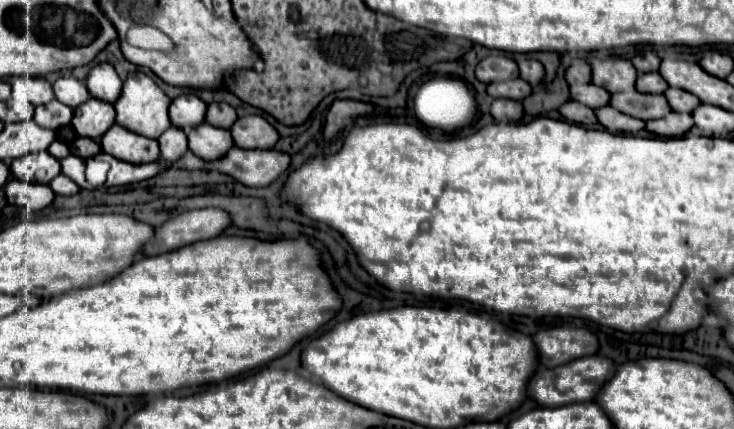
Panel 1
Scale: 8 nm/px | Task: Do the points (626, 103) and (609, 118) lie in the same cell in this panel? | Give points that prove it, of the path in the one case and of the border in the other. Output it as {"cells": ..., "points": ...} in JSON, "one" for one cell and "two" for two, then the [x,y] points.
{"cells":"two","points":[[609,105],[612,106],[612,108],[615,108],[617,111],[622,112],[622,114],[633,116],[634,118],[640,120],[644,120],[645,123]]}

